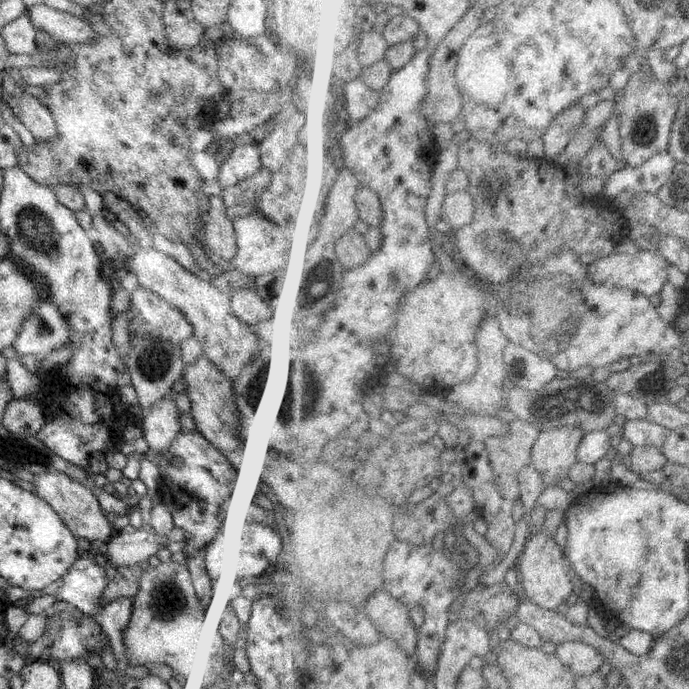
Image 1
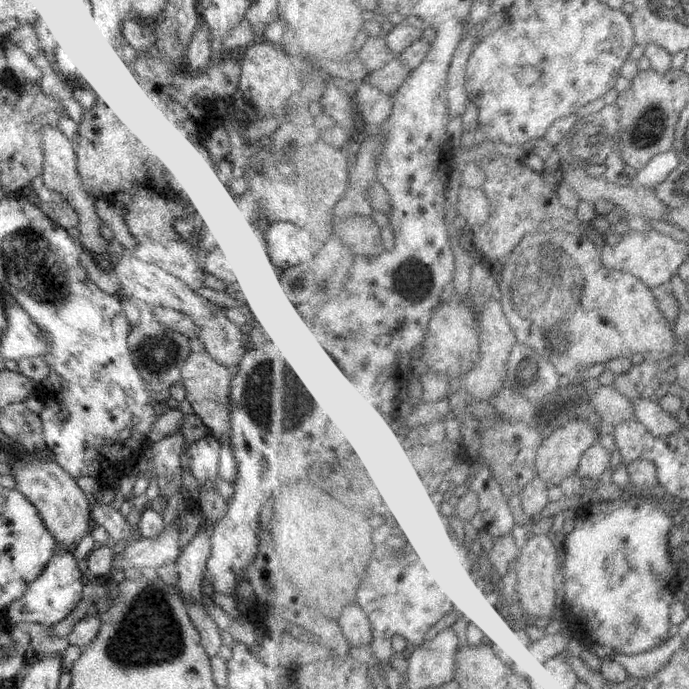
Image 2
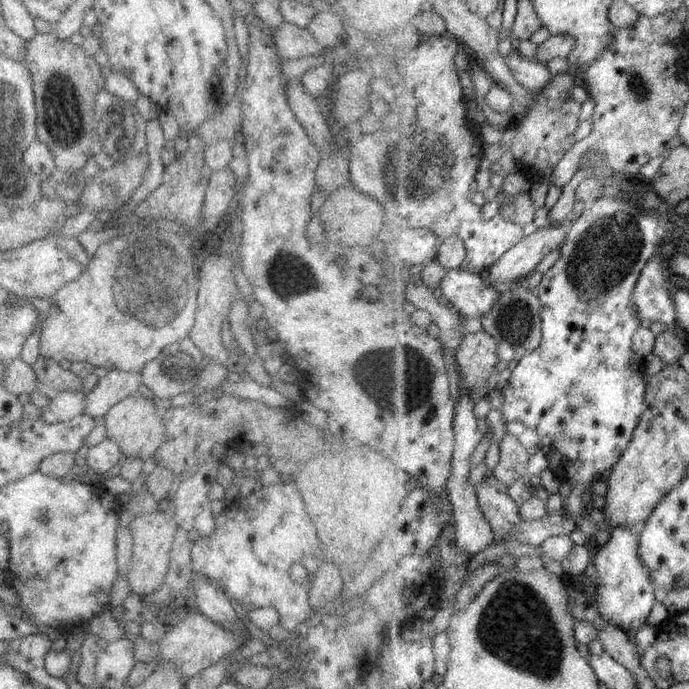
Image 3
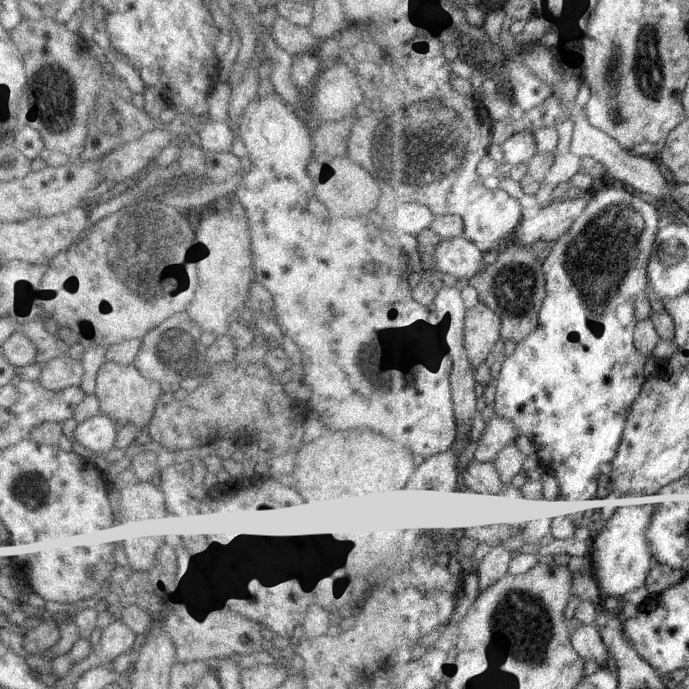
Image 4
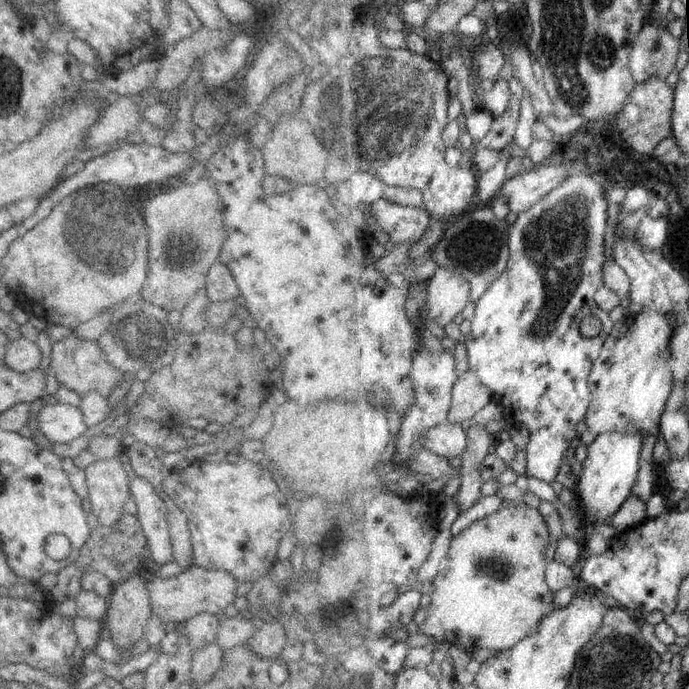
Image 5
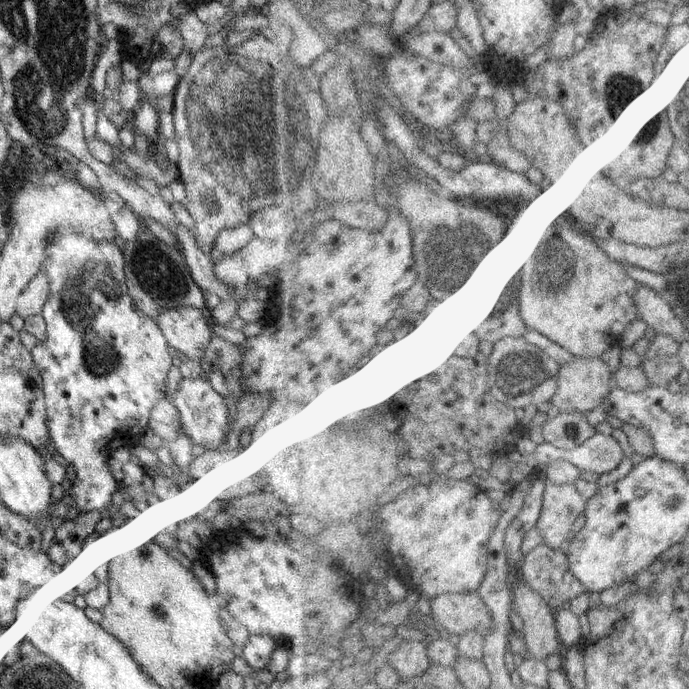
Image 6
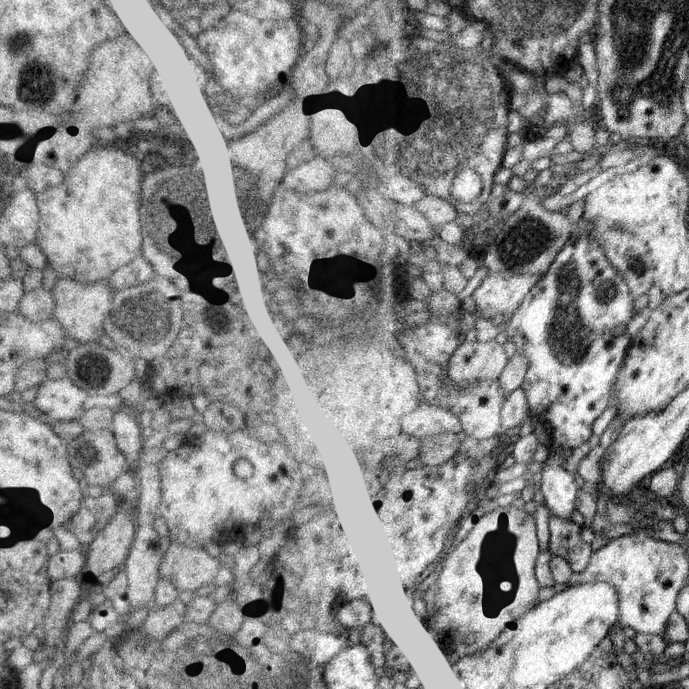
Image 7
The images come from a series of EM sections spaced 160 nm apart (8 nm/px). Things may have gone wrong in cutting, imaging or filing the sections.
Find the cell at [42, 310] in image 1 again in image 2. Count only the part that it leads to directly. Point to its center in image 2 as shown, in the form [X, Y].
[24, 338]

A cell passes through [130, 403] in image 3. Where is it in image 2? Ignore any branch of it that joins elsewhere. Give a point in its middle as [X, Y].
[560, 454]

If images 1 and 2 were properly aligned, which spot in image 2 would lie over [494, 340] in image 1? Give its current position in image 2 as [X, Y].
[500, 345]

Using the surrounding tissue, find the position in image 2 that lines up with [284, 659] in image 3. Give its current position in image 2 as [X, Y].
[390, 681]

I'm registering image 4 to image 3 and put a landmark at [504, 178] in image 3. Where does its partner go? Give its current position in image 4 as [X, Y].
[503, 158]

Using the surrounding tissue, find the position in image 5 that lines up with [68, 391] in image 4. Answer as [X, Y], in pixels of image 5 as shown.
[32, 381]

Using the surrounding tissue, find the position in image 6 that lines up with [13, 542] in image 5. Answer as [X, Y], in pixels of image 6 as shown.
[640, 572]

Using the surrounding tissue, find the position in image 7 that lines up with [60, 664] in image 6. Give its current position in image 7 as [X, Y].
[569, 660]

